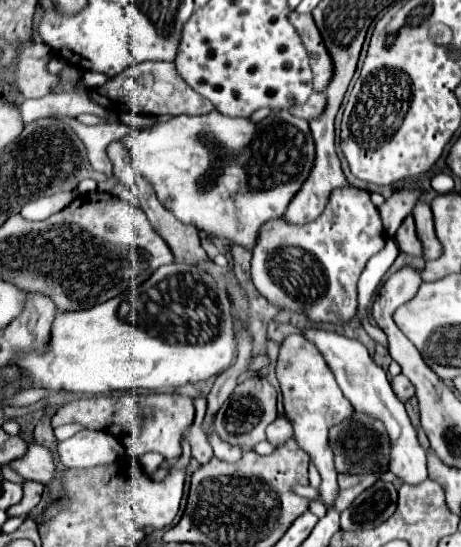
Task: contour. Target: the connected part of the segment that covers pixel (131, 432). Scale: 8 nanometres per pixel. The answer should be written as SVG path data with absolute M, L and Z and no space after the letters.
M122 393L112 397L90 397L90 399L76 399L58 409L58 413L52 417L52 427L78 423L86 429L92 425L106 425L106 433L118 437L128 453L134 457L144 455L148 451L160 453L164 459L176 459L182 453L180 437L182 433L192 425L194 421L194 399L182 397L178 393Z

